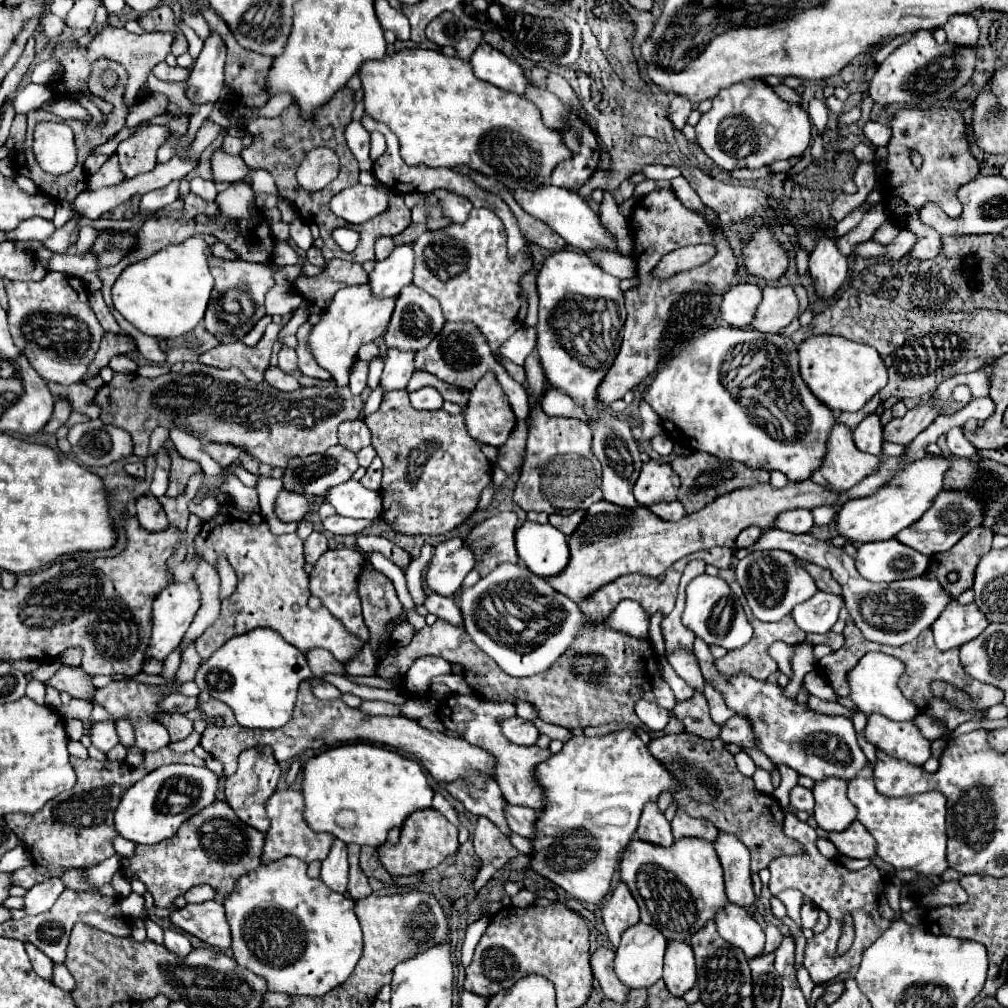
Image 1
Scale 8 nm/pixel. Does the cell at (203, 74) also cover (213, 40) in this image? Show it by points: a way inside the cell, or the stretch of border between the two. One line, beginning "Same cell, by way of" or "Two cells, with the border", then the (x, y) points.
Same cell, by way of (204, 74)

